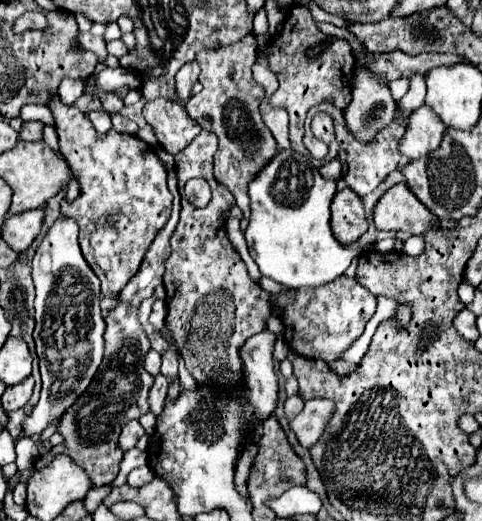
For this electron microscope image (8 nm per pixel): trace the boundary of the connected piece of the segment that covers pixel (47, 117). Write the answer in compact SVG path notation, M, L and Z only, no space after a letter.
M27 104L27 106L23 106L19 118L25 120L25 122L27 122L27 120L39 120L39 122L43 122L43 124L53 124L53 116L51 116L51 112L49 112L47 106Z

